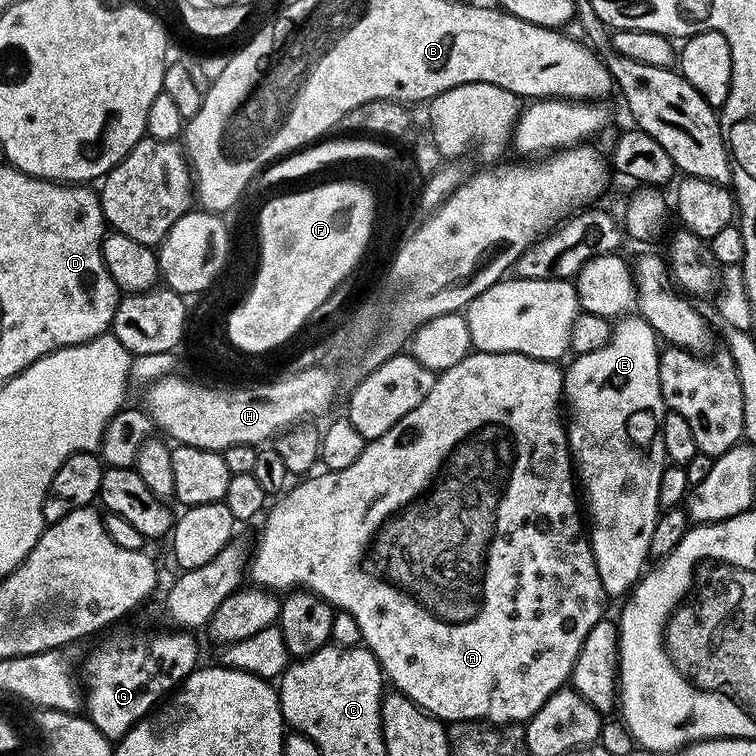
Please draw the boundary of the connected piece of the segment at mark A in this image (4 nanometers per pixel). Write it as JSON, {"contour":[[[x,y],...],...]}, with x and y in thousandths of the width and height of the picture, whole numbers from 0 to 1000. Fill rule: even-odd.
{"contour":[[[628,463],[619,466],[618,471],[611,474],[604,483],[595,484],[594,488],[583,491],[577,497],[574,511],[569,511],[569,521],[563,521],[563,526],[558,526],[558,532],[553,532],[553,537],[548,537],[548,542],[542,542],[542,548],[537,548],[537,553],[532,553],[500,581],[485,583],[474,611],[458,616],[458,622],[447,622],[446,624],[423,622],[419,630],[413,627],[398,634],[396,636],[398,640],[388,639],[366,660],[372,661],[356,675],[354,684],[349,688],[349,700],[344,704],[344,716],[339,720],[339,731],[335,729],[331,735],[331,767],[333,762],[332,771],[335,774],[353,778],[366,786],[376,786],[382,780],[406,779],[406,782],[423,790],[425,794],[430,794],[433,799],[438,799],[440,806],[463,812],[463,817],[468,817],[468,823],[474,823],[480,856],[495,865],[495,870],[508,888],[512,903],[522,914],[532,917],[542,929],[557,937],[560,942],[566,942],[583,955],[594,955],[593,952],[647,952],[651,958],[692,959],[702,947],[712,944],[712,939],[717,939],[717,929],[722,929],[722,923],[728,923],[737,913],[753,903],[765,860],[769,858],[775,839],[780,839],[780,833],[786,833],[786,828],[800,813],[802,790],[796,780],[796,770],[791,765],[791,749],[786,743],[783,721],[776,713],[762,714],[767,709],[767,683],[762,679],[765,646],[759,639],[759,604],[751,591],[747,557],[739,556],[741,545],[743,550],[743,513],[739,507],[730,508],[730,487],[733,487],[731,478],[701,474],[696,468],[631,466]]]}

